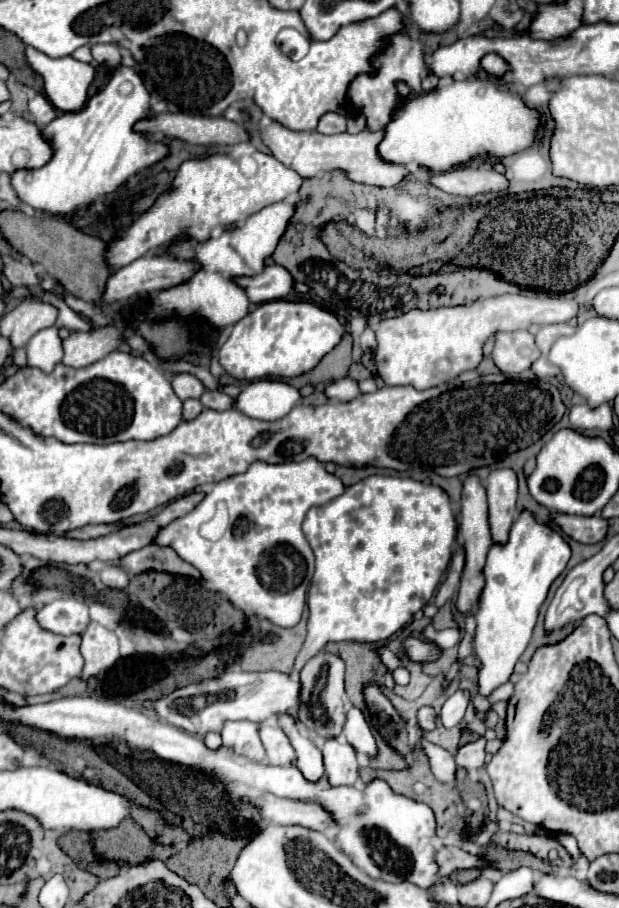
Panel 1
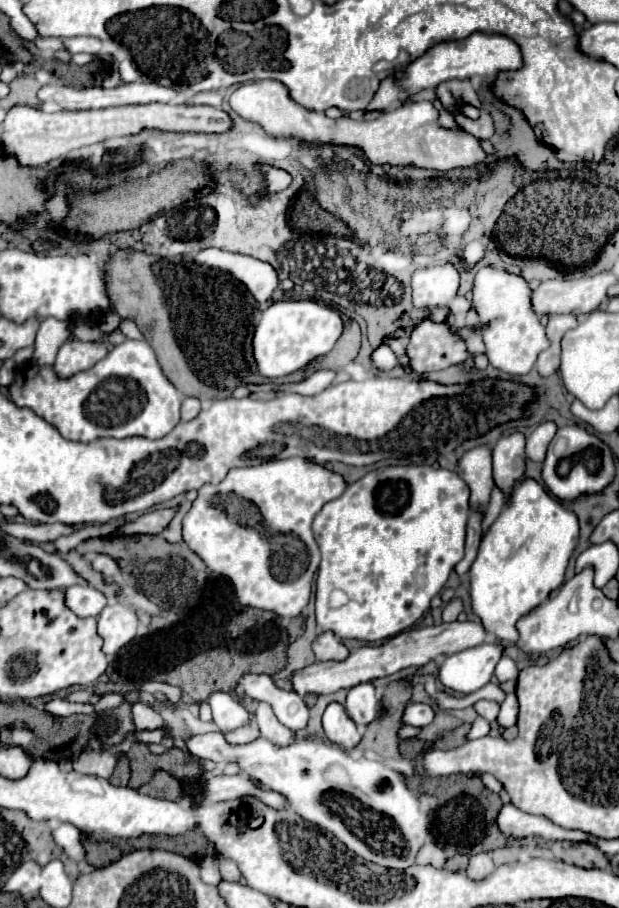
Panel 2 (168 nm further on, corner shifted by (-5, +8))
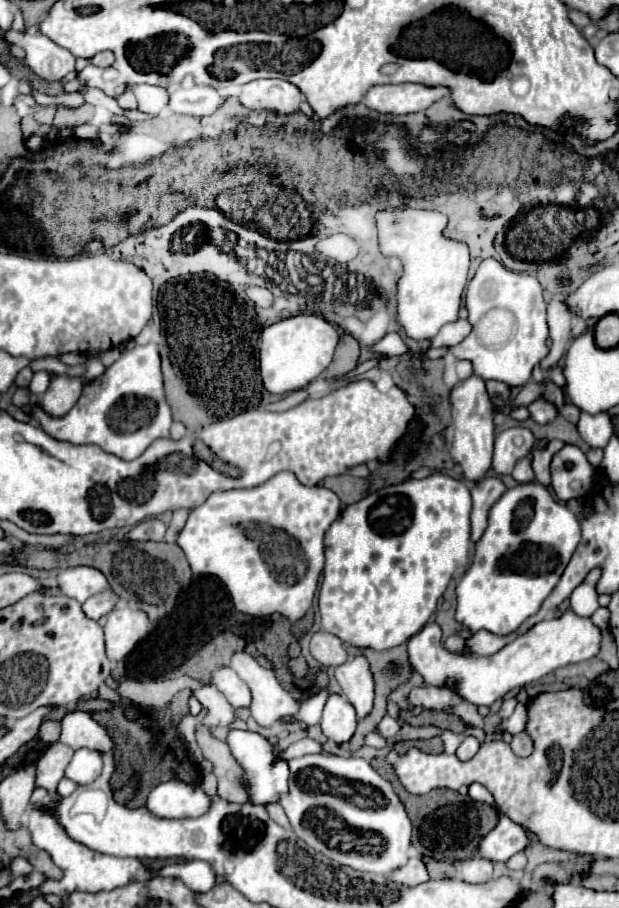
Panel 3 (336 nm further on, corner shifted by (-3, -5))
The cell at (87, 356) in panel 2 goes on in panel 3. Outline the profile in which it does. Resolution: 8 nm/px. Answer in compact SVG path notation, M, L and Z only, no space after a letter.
M55 376L47 392L41 398L41 408L53 418L65 416L77 402L85 380L83 378L69 378L69 376Z

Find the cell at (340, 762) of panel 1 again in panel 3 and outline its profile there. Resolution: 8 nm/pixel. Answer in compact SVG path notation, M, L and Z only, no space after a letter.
M331 694L323 708L323 718L321 718L323 734L335 744L343 744L351 740L355 732L355 724L357 724L357 716L351 702L341 694Z

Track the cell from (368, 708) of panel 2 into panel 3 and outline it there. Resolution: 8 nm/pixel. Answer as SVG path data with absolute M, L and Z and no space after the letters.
M353 656L335 668L343 696L355 706L357 718L365 718L373 706L373 676L365 656Z

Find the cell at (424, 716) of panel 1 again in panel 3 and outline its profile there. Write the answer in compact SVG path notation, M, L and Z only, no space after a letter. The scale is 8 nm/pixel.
M385 716L385 718L379 722L379 726L377 726L377 732L379 732L383 738L393 738L393 736L397 734L397 730L399 730L399 722L397 722L395 718L391 718L391 716Z

